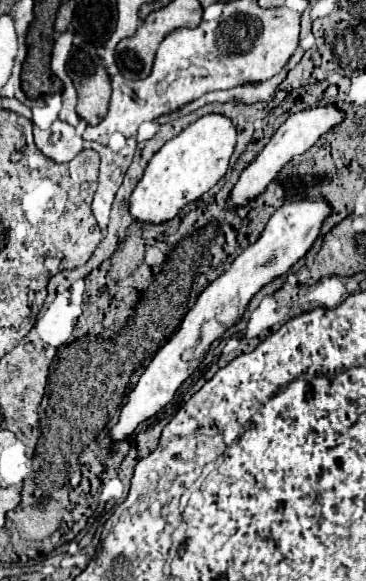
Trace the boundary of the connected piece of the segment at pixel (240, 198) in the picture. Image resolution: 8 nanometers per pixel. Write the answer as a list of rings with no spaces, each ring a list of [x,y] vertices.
[[[328,103],[328,105],[320,105],[320,107],[310,107],[310,109],[302,109],[294,115],[290,115],[286,119],[284,125],[280,125],[280,129],[274,133],[274,137],[270,139],[270,143],[258,153],[258,157],[242,171],[238,183],[234,185],[230,199],[228,199],[228,207],[244,207],[248,205],[250,199],[258,197],[266,185],[278,175],[278,171],[296,155],[302,155],[304,151],[308,151],[318,139],[320,135],[324,135],[326,131],[330,131],[332,127],[340,125],[346,119],[346,111],[338,109],[338,105]]]

